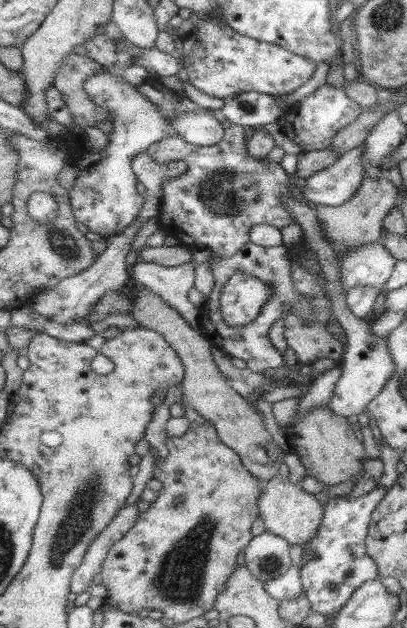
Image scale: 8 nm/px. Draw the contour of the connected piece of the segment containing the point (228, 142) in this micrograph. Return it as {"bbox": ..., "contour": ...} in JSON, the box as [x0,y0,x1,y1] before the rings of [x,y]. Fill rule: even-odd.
{"bbox":[148,109,303,257],"contour":[[[221,109],[208,110],[226,129],[224,140],[213,146],[199,146],[171,136],[152,144],[148,153],[161,164],[175,160],[189,163],[186,173],[165,181],[165,202],[160,225],[168,235],[189,248],[209,248],[222,257],[232,257],[245,243],[254,224],[269,224],[282,229],[295,224],[285,207],[285,198],[303,196],[296,176],[292,176],[280,163],[271,163],[266,156],[255,158],[247,152],[247,128],[225,118]]]}

